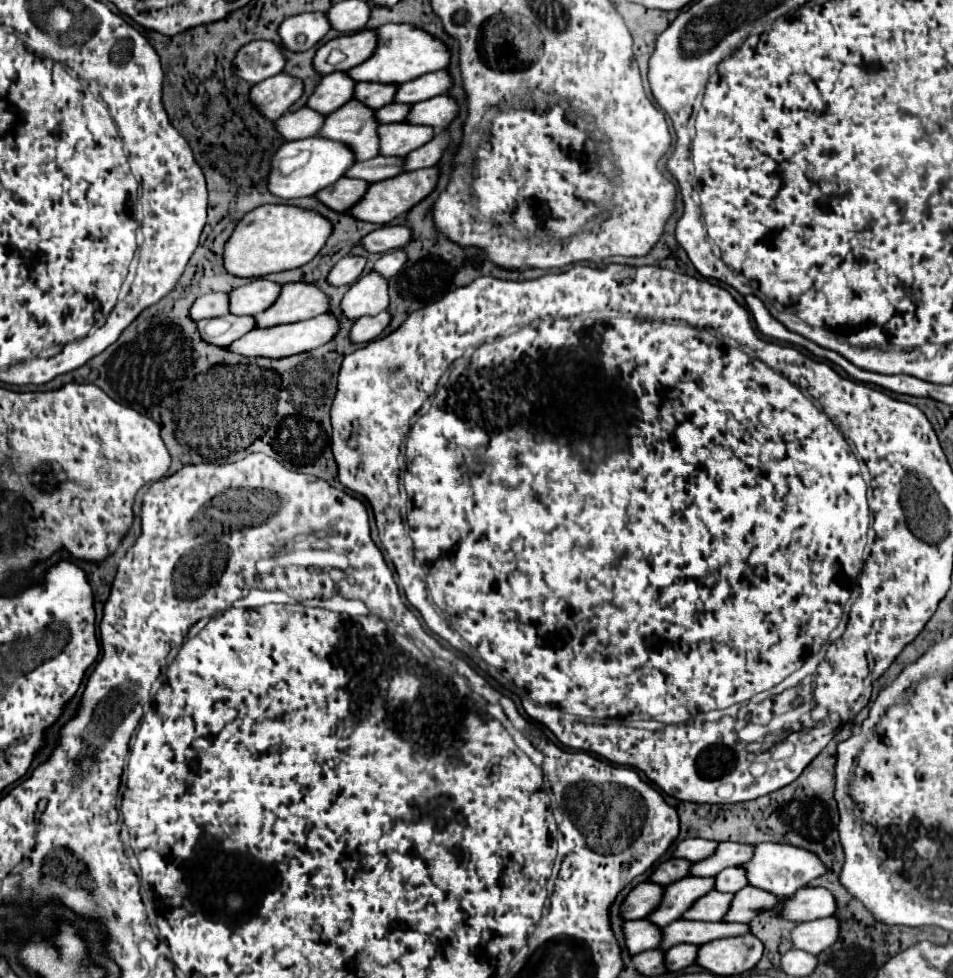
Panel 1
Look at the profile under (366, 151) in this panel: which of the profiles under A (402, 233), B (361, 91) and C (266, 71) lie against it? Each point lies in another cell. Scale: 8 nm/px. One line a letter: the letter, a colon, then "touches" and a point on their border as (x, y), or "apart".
A: apart
B: touches (364, 103)
C: apart

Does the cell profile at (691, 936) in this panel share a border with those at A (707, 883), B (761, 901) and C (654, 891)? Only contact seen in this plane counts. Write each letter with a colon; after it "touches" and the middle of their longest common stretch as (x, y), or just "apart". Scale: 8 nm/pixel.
A: touches (672, 921)
B: touches (736, 921)
C: apart

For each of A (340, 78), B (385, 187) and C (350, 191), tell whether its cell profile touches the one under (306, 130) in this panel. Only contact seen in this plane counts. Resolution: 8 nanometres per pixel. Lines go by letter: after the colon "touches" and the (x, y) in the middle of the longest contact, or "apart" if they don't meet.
A: touches (315, 110)
B: apart
C: apart

